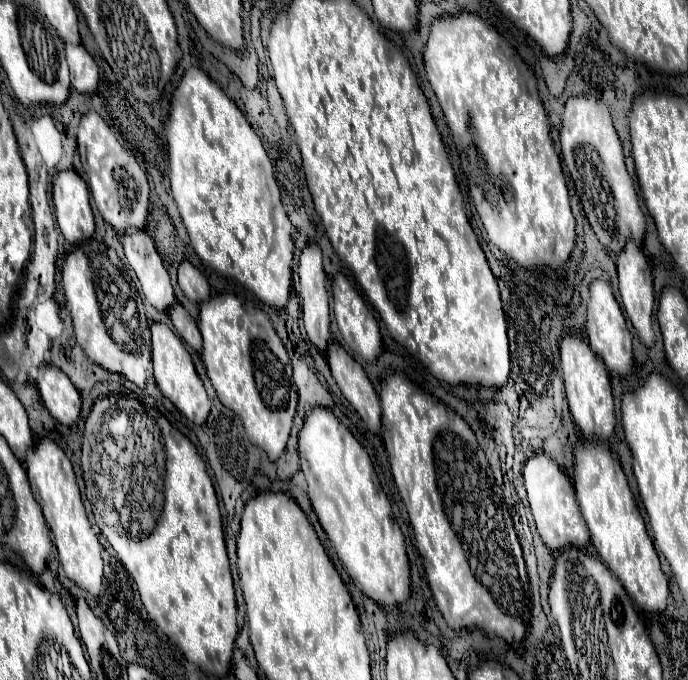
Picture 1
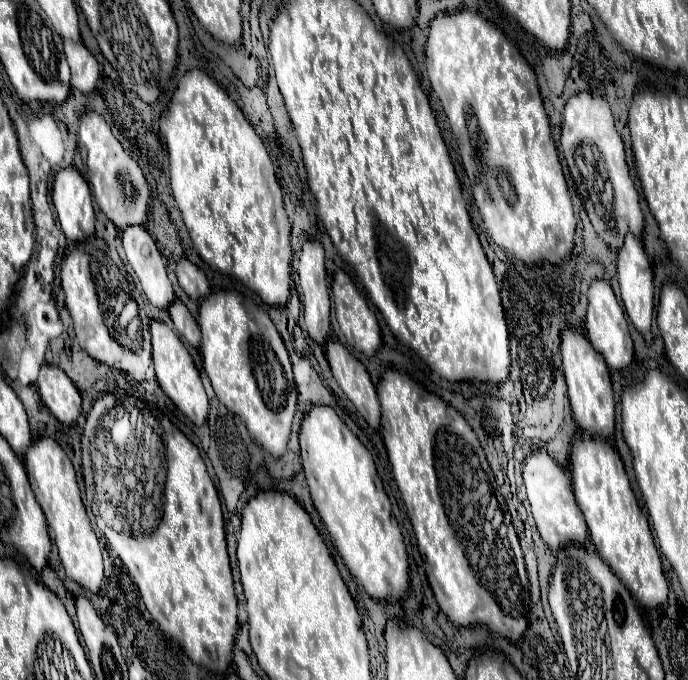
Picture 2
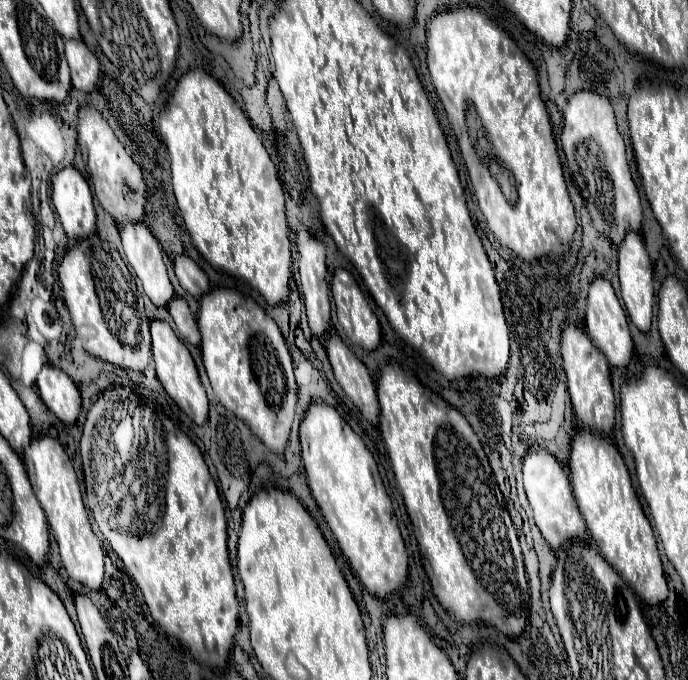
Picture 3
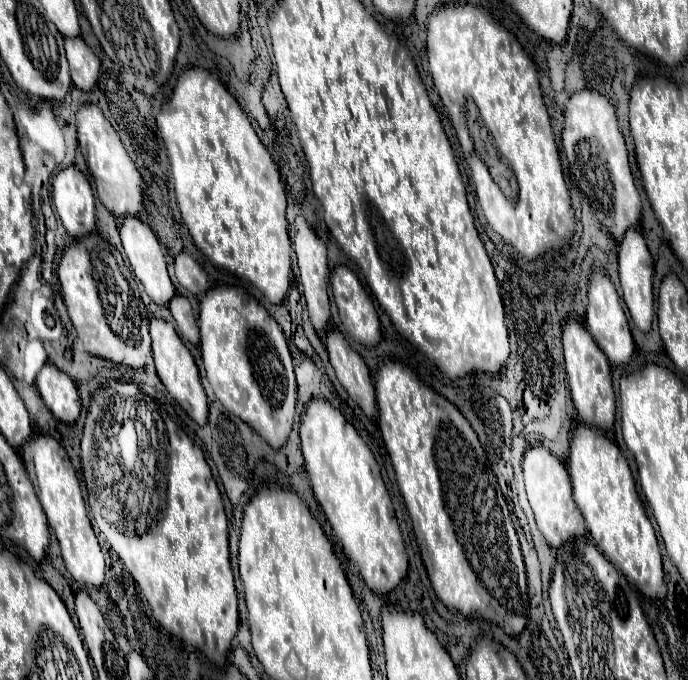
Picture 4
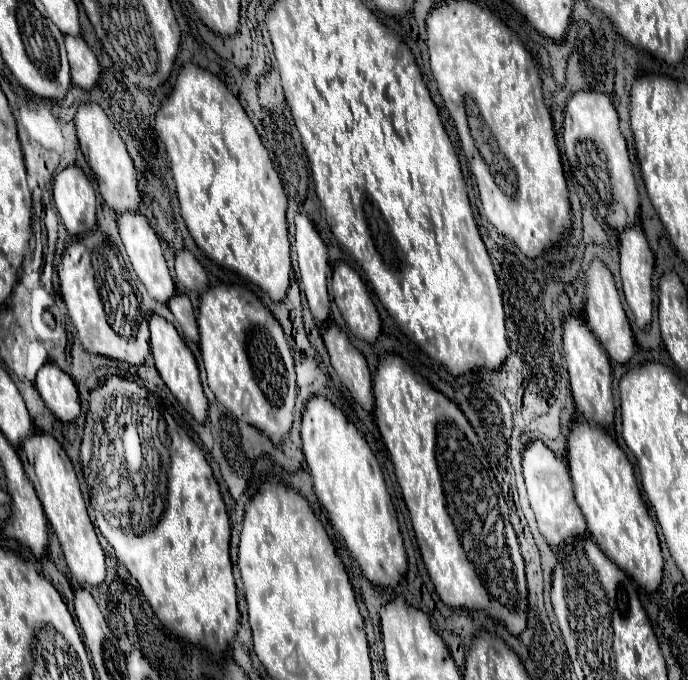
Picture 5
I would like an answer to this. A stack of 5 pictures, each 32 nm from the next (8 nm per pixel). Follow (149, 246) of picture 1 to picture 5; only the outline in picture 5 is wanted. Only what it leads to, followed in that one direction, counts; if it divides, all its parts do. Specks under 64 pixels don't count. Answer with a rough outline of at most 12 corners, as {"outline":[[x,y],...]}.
{"outline":[[140,212],[118,216],[130,264],[148,294],[174,296],[160,238]]}

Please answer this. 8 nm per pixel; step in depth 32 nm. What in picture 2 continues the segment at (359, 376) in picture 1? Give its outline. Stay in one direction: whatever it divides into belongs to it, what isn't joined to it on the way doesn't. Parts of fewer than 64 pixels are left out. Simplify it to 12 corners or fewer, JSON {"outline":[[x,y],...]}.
{"outline":[[336,340],[326,344],[332,374],[372,430],[380,402],[366,368]]}

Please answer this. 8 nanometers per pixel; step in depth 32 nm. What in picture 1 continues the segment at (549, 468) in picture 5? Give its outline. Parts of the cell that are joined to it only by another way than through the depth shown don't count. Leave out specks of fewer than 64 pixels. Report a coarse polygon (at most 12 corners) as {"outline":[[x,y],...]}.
{"outline":[[544,452],[522,474],[550,550],[590,541],[568,476]]}

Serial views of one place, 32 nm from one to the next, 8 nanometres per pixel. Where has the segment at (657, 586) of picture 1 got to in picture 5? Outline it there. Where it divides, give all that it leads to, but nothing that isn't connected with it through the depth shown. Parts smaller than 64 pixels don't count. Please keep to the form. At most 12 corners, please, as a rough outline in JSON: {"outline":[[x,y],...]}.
{"outline":[[574,422],[568,468],[596,544],[638,586],[664,564],[632,464]]}

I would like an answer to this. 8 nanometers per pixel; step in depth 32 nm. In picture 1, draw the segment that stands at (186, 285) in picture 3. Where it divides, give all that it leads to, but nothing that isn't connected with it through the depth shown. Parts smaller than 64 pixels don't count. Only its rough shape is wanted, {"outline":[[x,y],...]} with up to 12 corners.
{"outline":[[188,260],[178,266],[178,286],[196,304],[208,300],[206,276]]}

